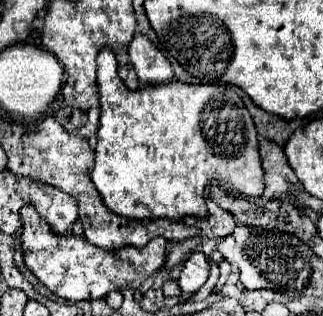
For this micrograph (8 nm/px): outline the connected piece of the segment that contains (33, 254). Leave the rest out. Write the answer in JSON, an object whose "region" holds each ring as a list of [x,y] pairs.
{"region":[[[24,206],[20,210],[22,234],[20,248],[24,252],[26,268],[58,298],[64,300],[98,300],[108,292],[134,290],[148,276],[152,276],[166,262],[166,240],[154,238],[144,248],[122,248],[120,252],[104,252],[94,244],[88,244],[84,238],[56,236],[50,232],[48,224],[40,220],[34,208]]]}

